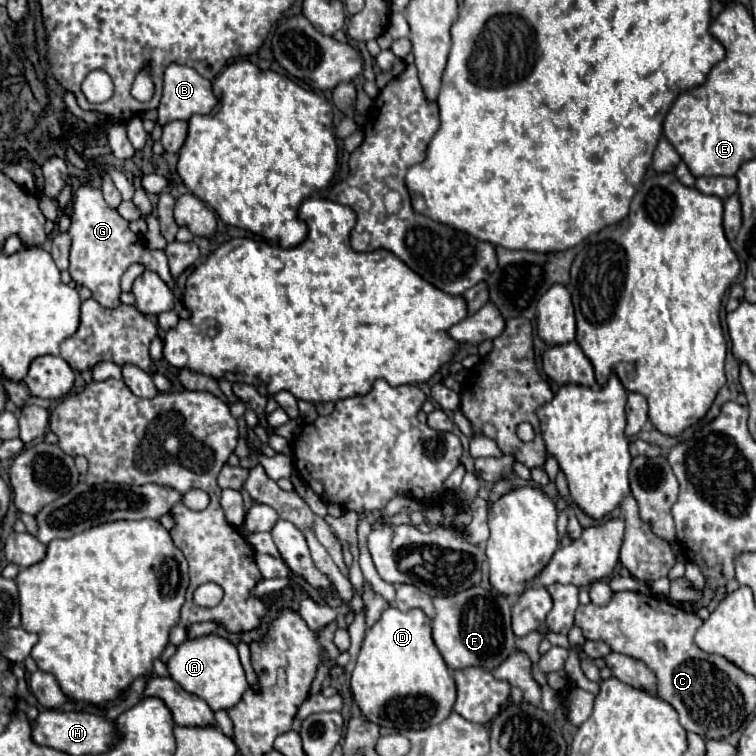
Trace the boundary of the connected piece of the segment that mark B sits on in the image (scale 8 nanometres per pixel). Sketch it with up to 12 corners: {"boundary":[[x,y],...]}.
{"boundary":[[170,64],[158,122],[210,114],[212,82],[194,68]]}

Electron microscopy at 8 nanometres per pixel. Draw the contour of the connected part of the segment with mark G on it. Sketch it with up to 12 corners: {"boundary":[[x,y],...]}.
{"boundary":[[100,188],[74,192],[70,276],[80,298],[120,306],[130,264],[172,290],[164,250],[150,250]]}

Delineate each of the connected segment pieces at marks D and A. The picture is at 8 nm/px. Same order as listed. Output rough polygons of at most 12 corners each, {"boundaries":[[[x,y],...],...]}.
{"boundaries":[[[418,608],[366,630],[350,688],[370,722],[440,724],[456,684]],[[226,638],[180,644],[170,676],[212,710],[230,710],[248,688]]]}

